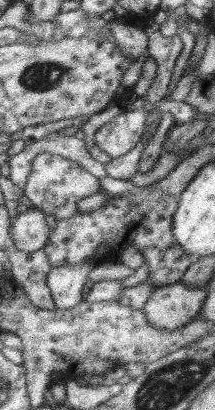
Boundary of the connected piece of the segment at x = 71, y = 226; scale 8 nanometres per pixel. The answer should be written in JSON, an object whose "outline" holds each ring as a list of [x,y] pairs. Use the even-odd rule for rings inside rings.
{"outline":[[[152,185],[136,188],[122,195],[112,195],[96,212],[77,211],[72,218],[57,220],[43,251],[52,267],[83,262],[114,263],[126,245],[135,246],[150,266],[149,279],[160,288],[177,283],[186,269],[195,261],[177,243],[173,233],[173,218],[178,206],[178,196],[160,196]]]}

